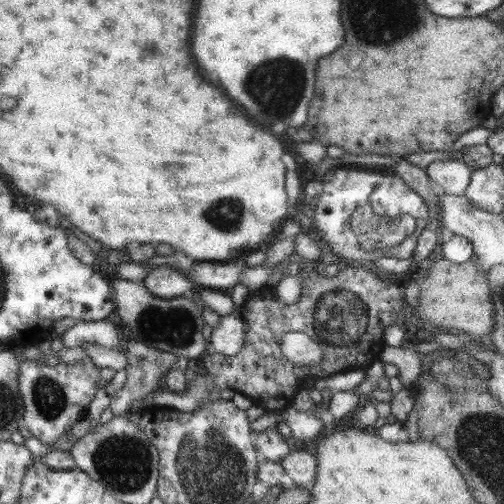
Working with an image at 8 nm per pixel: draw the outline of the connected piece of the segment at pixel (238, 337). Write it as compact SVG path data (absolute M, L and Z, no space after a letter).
M233 311L224 317L219 317L217 324L212 328L209 343L206 345L208 352L223 356L234 356L243 347L245 325L241 320L239 311Z

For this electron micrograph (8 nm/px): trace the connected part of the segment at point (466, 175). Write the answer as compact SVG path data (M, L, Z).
M458 159L432 161L424 168L424 171L429 180L439 185L441 192L453 196L464 194L472 175L467 165Z

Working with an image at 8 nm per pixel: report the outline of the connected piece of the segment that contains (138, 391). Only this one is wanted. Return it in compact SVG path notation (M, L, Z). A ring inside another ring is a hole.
M128 338L126 360L126 380L116 390L116 396L108 407L112 416L123 416L131 412L132 401L140 400L147 394L157 391L157 382L164 372L175 366L176 358L171 354L147 348L137 339Z

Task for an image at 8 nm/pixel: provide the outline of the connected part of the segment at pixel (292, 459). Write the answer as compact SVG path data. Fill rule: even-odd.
M306 450L289 451L278 462L280 467L299 488L308 489L316 473L315 457Z

